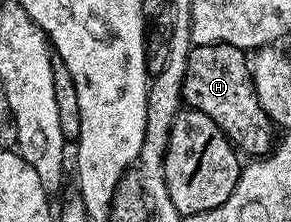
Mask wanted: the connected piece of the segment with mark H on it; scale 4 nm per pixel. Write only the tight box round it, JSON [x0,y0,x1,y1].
[183,44,273,143]

